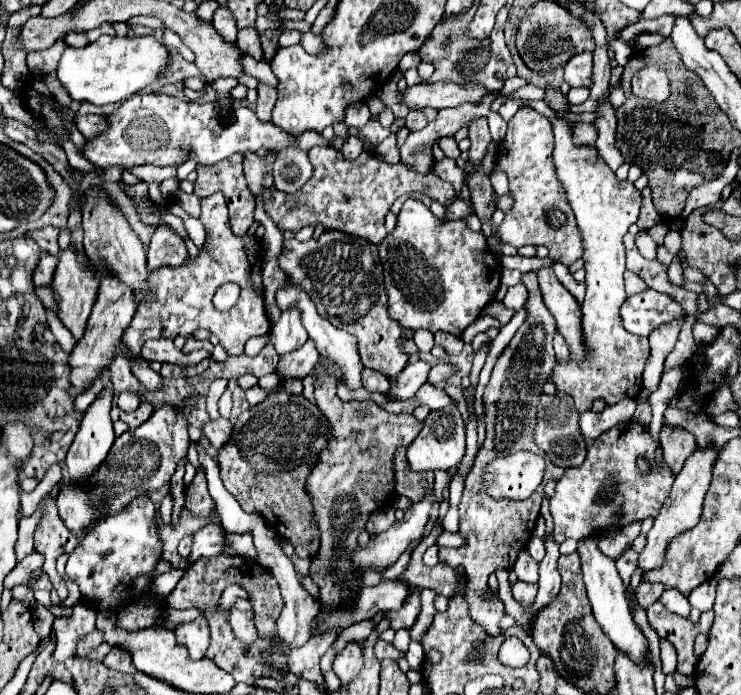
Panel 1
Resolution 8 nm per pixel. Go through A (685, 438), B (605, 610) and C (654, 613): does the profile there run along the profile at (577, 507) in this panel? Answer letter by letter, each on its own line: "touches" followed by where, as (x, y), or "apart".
A: touches (669, 466)
B: touches (587, 537)
C: apart

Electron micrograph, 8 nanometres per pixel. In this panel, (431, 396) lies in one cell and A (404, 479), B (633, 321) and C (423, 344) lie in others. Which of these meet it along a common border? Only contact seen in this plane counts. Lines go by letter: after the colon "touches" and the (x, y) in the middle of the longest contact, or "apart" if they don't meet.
A: apart
B: apart
C: apart

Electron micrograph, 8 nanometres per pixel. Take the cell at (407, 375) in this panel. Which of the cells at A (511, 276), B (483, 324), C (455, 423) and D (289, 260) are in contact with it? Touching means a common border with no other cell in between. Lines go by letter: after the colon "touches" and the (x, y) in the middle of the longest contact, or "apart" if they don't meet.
A: apart
B: apart
C: apart
D: touches (401, 369)

